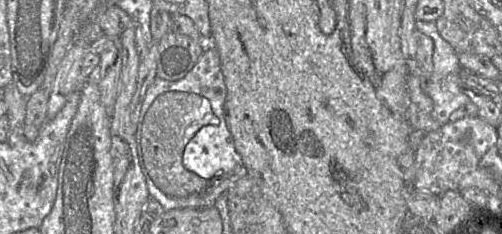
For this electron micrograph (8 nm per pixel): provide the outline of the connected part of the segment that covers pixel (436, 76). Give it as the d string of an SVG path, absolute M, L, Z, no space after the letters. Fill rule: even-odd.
M416 20L417 29L430 37L434 43L433 71L430 76L432 91L448 91L446 93L459 94L463 92L458 53L445 41L436 26L436 22Z

